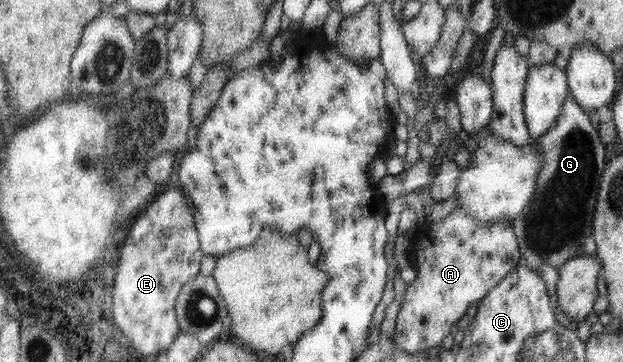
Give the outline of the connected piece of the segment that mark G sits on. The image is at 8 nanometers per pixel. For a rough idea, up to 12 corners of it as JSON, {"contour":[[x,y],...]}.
{"contour":[[573,94],[512,221],[526,270],[593,238],[605,143]]}

